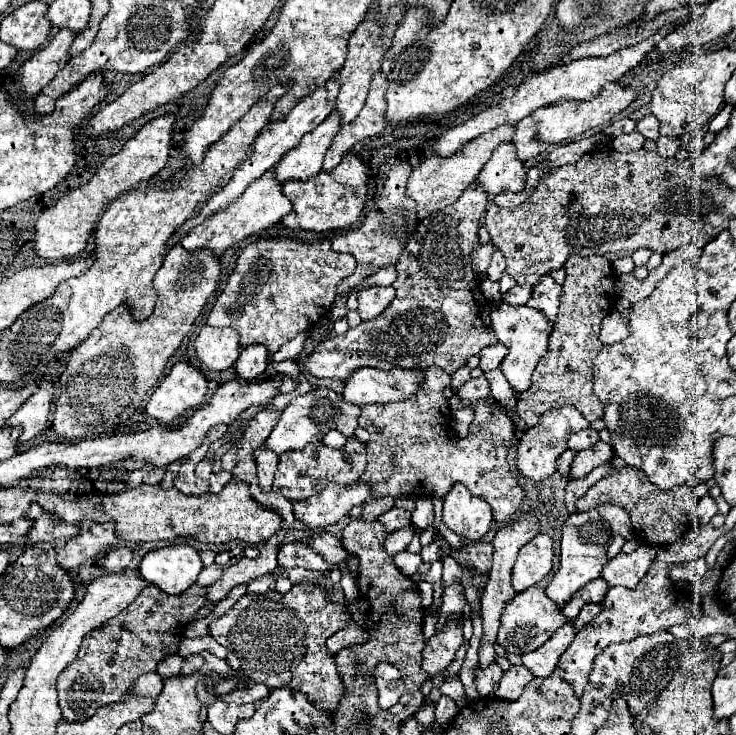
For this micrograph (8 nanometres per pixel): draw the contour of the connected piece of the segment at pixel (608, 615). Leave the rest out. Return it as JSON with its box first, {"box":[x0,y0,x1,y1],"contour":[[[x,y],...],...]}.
{"box":[559,542,701,696],"contour":[[[681,542],[671,544],[671,546],[663,546],[659,548],[655,560],[651,562],[647,574],[641,578],[641,582],[635,588],[623,588],[623,586],[615,586],[607,590],[607,596],[603,600],[603,610],[601,614],[593,620],[593,624],[585,626],[583,630],[579,630],[575,634],[575,640],[569,644],[569,648],[563,652],[563,656],[559,658],[559,668],[565,672],[565,680],[573,686],[575,694],[581,696],[583,688],[587,684],[587,676],[593,668],[593,660],[597,658],[597,654],[611,646],[611,644],[621,644],[621,642],[629,642],[637,636],[649,636],[655,634],[659,630],[669,630],[671,626],[683,624],[689,620],[691,616],[691,604],[693,604],[693,616],[701,616],[701,594],[695,592],[695,602],[693,602],[693,592],[685,592],[685,590],[675,590],[673,580],[669,578],[669,570],[673,564],[687,560],[683,550],[681,550]]]}

